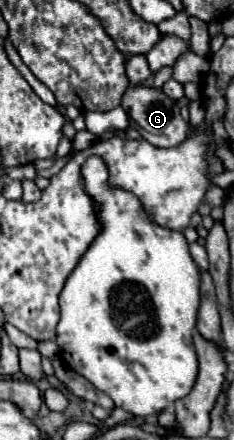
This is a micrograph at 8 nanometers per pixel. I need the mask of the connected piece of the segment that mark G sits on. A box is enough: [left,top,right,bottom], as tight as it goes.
[122,86,188,148]

